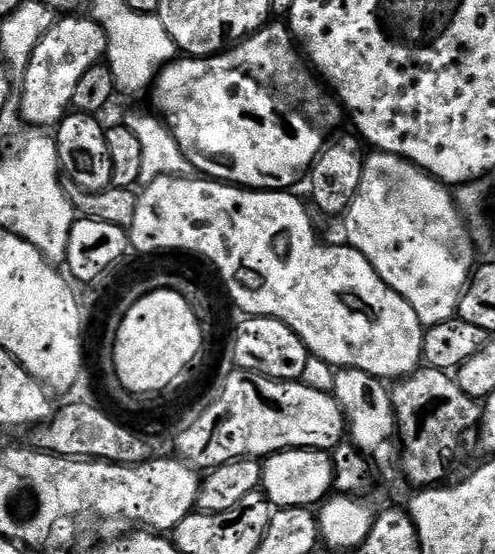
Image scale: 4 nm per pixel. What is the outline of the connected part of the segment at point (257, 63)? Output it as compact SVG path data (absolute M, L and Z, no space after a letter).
M281 22L266 24L240 44L215 56L174 60L153 81L152 92L152 111L172 130L190 165L198 168L196 171L202 177L266 192L292 189L292 184L308 173L327 143L325 135L338 131L343 113L336 95L326 91L307 63L298 41Z

